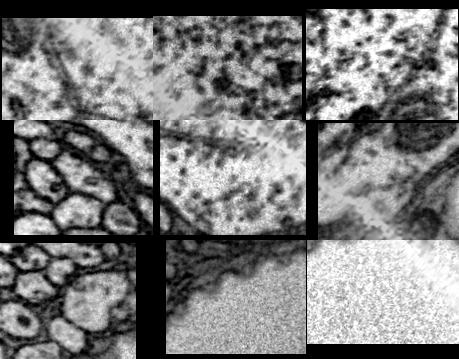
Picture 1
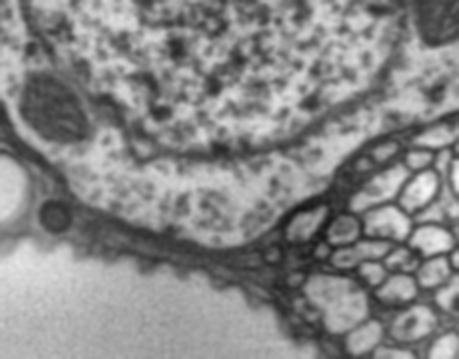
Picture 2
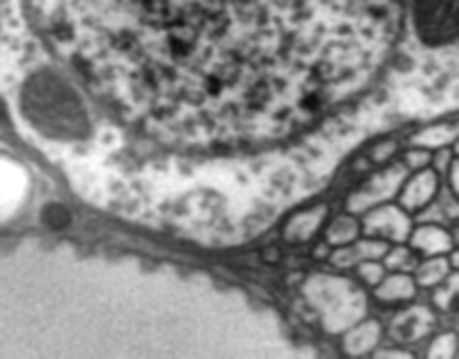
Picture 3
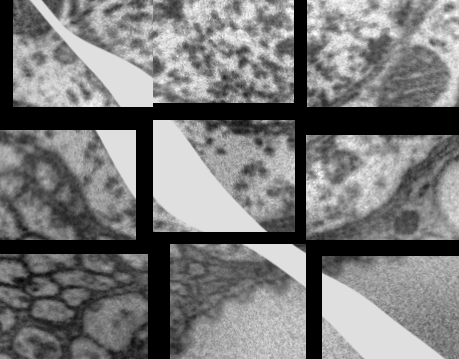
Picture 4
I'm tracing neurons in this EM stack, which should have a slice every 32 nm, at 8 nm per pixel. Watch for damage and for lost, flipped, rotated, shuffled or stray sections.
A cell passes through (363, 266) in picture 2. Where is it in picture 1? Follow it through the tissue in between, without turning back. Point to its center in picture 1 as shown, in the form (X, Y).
(58, 271)

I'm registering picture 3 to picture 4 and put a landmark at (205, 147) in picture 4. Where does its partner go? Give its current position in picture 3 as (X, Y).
(259, 175)

